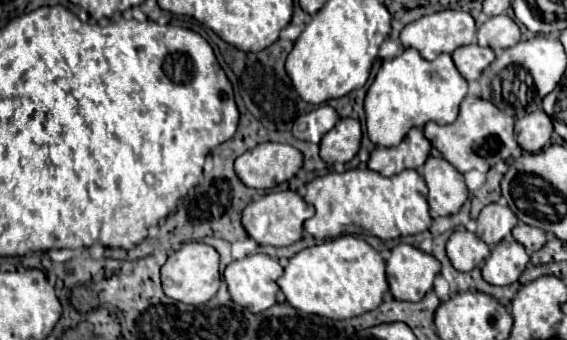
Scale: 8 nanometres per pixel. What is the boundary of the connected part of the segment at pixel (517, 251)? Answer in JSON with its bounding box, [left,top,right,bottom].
[481,240,529,286]

